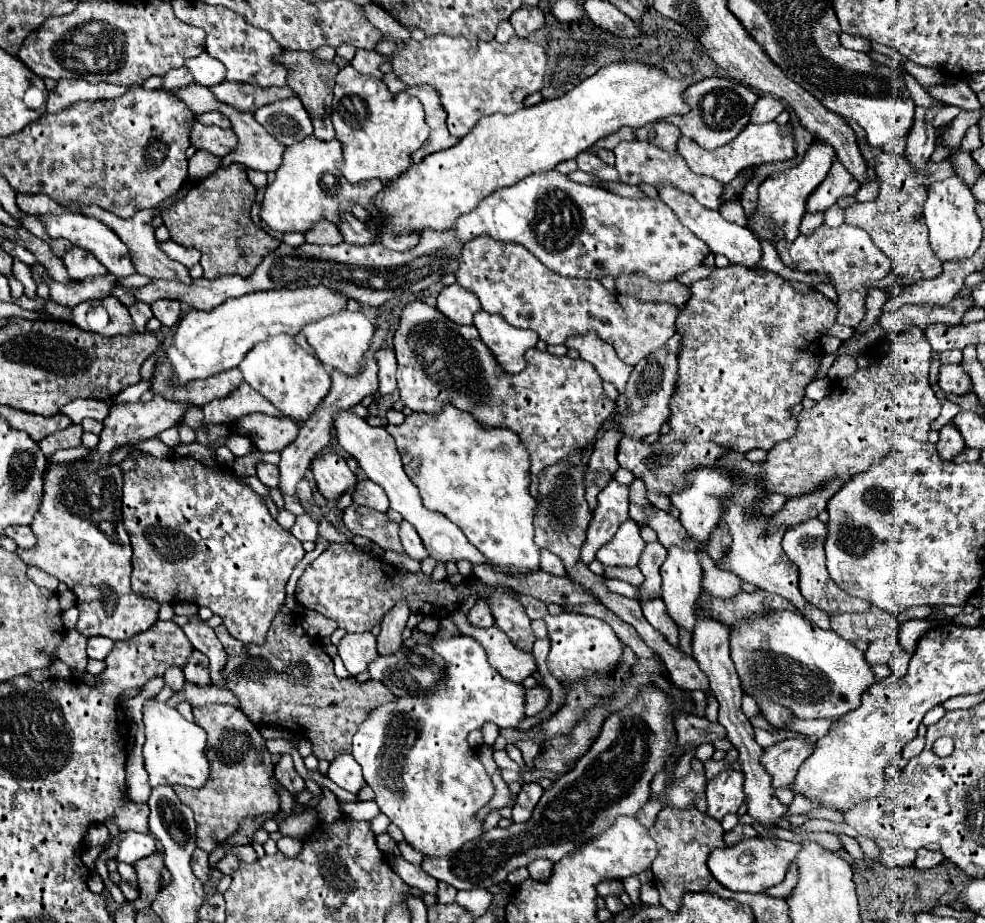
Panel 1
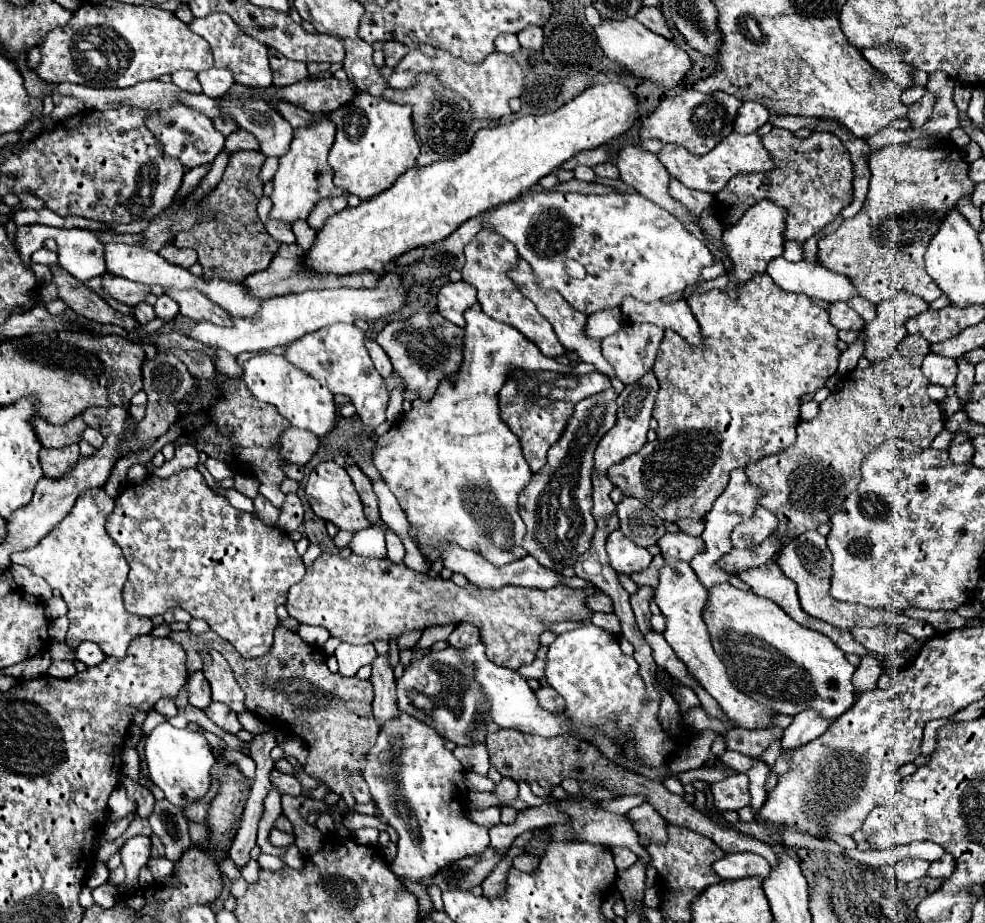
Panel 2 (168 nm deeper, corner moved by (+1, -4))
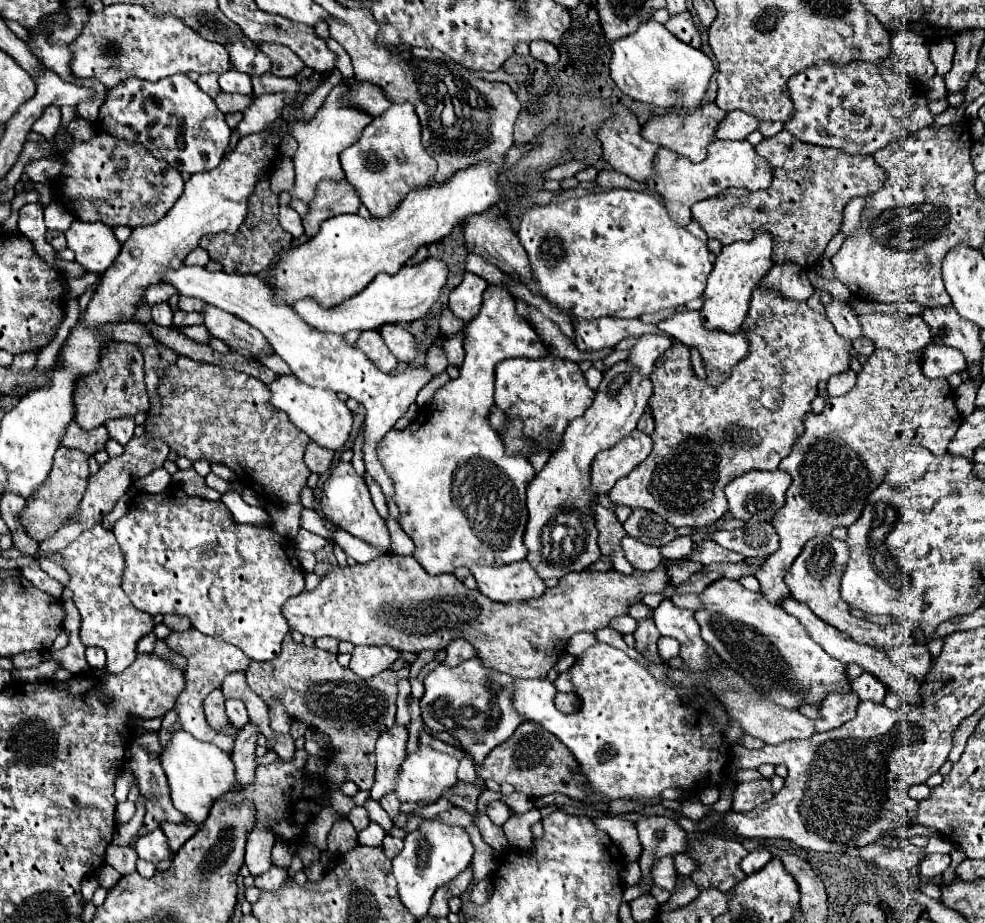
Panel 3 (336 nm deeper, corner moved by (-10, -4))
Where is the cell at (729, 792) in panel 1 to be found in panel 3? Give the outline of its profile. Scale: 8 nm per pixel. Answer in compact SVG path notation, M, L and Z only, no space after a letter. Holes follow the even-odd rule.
M754 780L754 782L740 782L734 790L734 812L750 812L760 804L768 802L774 796L770 780Z

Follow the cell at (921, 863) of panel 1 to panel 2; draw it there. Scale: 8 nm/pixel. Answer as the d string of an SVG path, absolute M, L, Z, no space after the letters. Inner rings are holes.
M943 854L939 860L931 862L931 866L927 870L927 876L931 876L931 878L949 878L951 872L953 872L953 866L955 866L953 856L951 854Z

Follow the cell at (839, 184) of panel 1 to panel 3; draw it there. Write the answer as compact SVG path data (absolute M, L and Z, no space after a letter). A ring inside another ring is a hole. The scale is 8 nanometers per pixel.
M786 130L778 132L772 138L764 138L758 146L754 146L754 150L772 166L774 178L770 188L758 190L758 192L746 192L738 188L724 190L714 198L696 202L692 206L692 218L702 226L708 238L716 238L722 244L732 244L738 240L748 242L754 238L756 232L768 232L774 240L774 248L772 248L774 264L790 262L790 264L802 266L804 270L814 268L816 262L822 258L828 242L840 230L844 206L856 196L870 196L878 192L886 180L884 170L874 162L872 156L850 156L850 154L838 152L838 148L822 148L822 146L806 144L806 142L794 140L794 136L790 136L790 132Z

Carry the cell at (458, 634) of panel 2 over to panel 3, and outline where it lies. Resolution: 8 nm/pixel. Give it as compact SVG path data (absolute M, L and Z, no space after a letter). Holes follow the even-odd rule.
M454 640L448 648L446 648L446 660L444 666L454 668L464 660L474 658L474 648L470 648L470 644L466 640Z

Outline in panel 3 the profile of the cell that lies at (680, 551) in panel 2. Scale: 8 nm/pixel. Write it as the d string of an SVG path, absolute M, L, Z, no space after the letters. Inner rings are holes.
M700 542L698 546L700 546L700 552L696 552L690 560L702 562L702 564L712 564L712 562L732 562L732 564L736 564L736 562L744 560L742 554L726 550L716 542Z

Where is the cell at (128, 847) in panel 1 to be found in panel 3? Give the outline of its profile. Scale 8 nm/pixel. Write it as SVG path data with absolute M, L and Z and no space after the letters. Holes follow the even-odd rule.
M160 828L140 836L136 842L136 852L140 858L154 862L154 864L160 860L168 860L172 856L170 846L168 846L168 838L164 836L164 832Z

